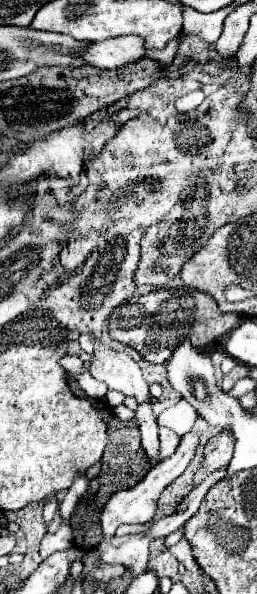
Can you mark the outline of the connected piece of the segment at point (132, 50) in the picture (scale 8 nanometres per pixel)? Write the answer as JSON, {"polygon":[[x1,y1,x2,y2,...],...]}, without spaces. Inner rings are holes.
{"polygon":[[116,36,94,42,78,54,86,64,96,68,118,68,144,58,144,42,138,36]]}

